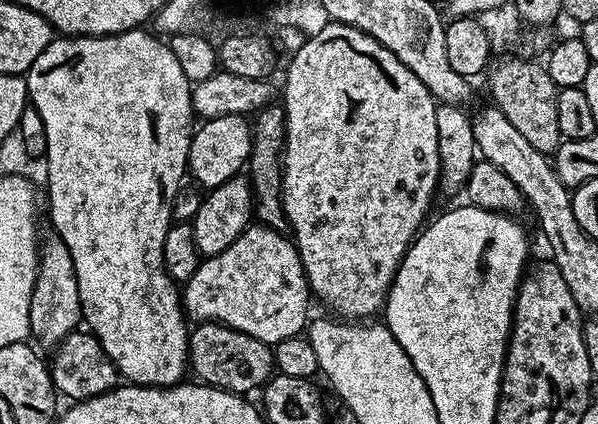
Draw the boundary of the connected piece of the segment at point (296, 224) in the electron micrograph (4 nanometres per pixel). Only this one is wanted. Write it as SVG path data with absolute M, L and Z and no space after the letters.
M326 22L315 36L307 35L298 51L289 58L290 65L286 68L286 144L282 147L282 205L284 214L290 223L290 232L298 253L300 262L306 271L306 280L310 283L310 291L313 299L318 300L330 312L335 312L335 317L346 322L366 322L383 311L386 296L394 281L396 270L402 261L402 255L409 250L414 243L414 237L427 223L426 211L434 200L434 191L437 193L442 179L442 159L440 158L440 142L436 142L436 110L438 104L434 96L388 50L388 46L380 46L376 38L364 34L347 24L335 24Z

